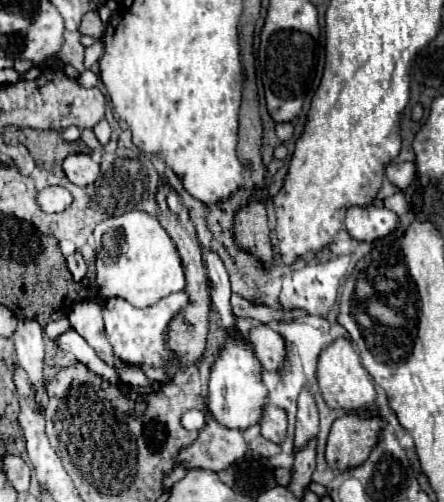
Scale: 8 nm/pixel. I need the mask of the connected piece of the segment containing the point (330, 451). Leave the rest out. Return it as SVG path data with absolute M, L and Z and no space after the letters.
M346 414L338 418L328 436L326 444L326 464L330 470L348 470L360 466L374 440L378 440L378 432L382 430L384 420L374 418L360 418L356 414Z

